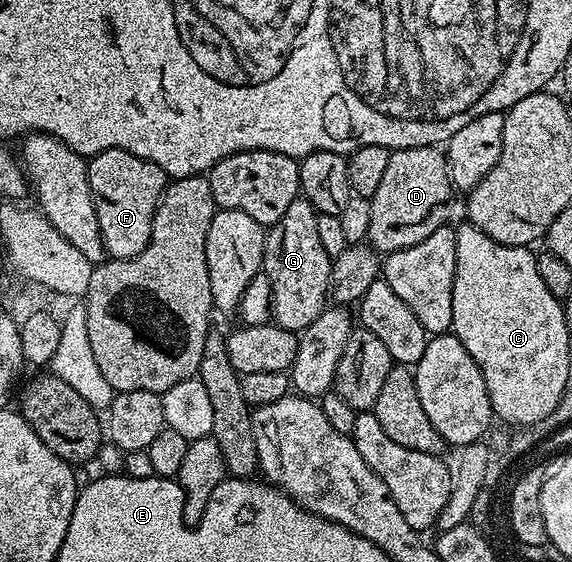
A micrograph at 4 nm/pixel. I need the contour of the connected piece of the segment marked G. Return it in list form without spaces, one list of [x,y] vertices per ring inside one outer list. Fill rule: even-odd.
[[[298,198],[287,206],[283,218],[279,218],[266,231],[265,249],[261,267],[271,282],[273,303],[272,323],[288,332],[302,333],[319,314],[324,312],[329,300],[329,279],[333,261],[323,250],[315,226],[318,213],[308,200]]]

